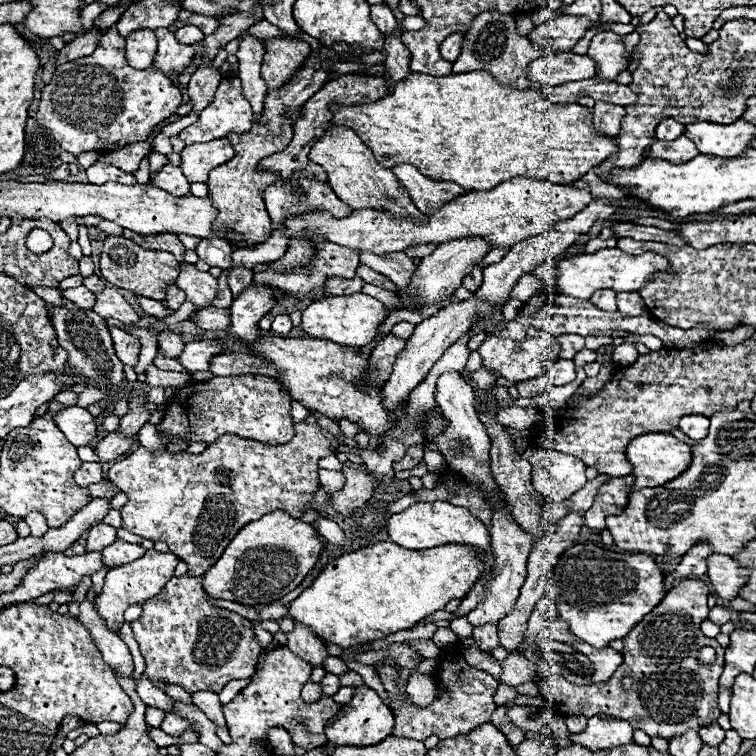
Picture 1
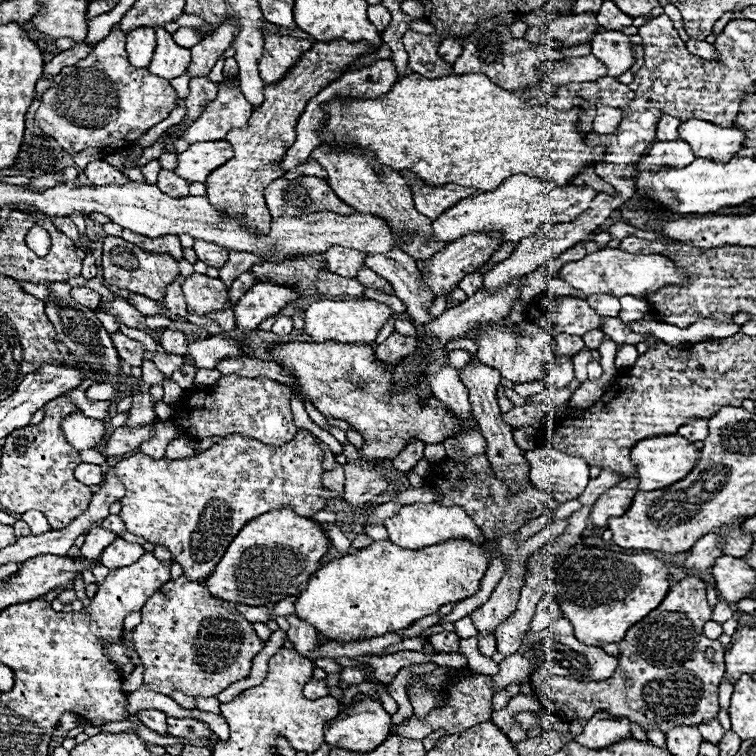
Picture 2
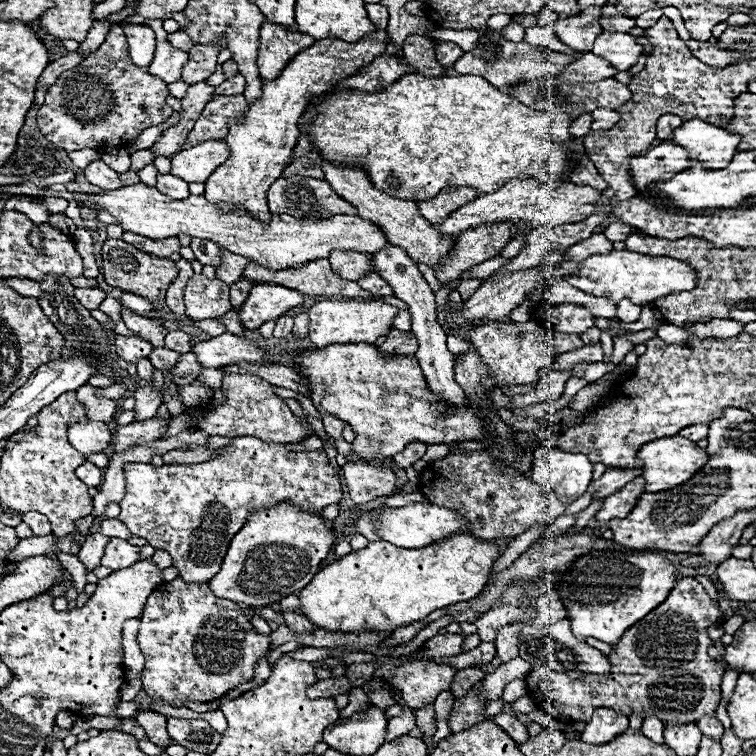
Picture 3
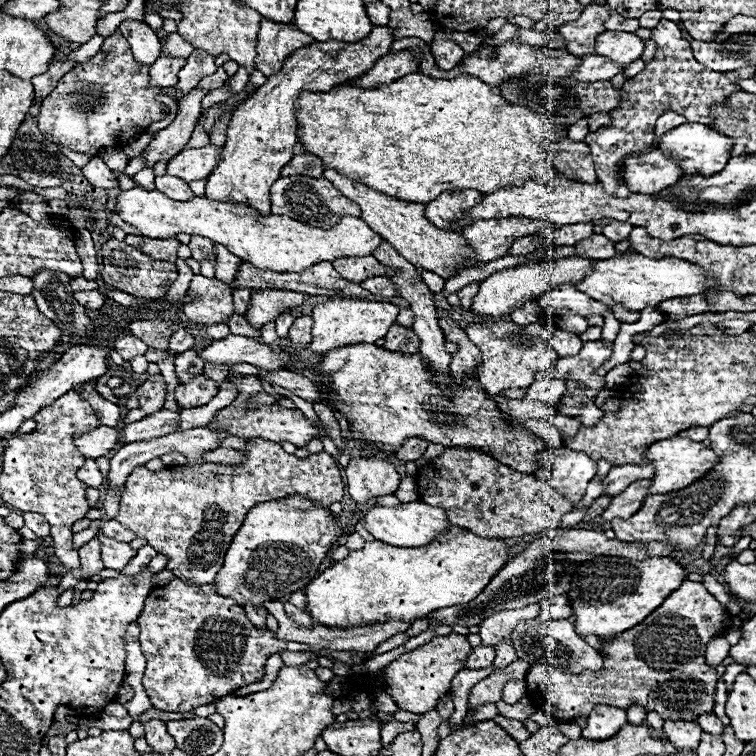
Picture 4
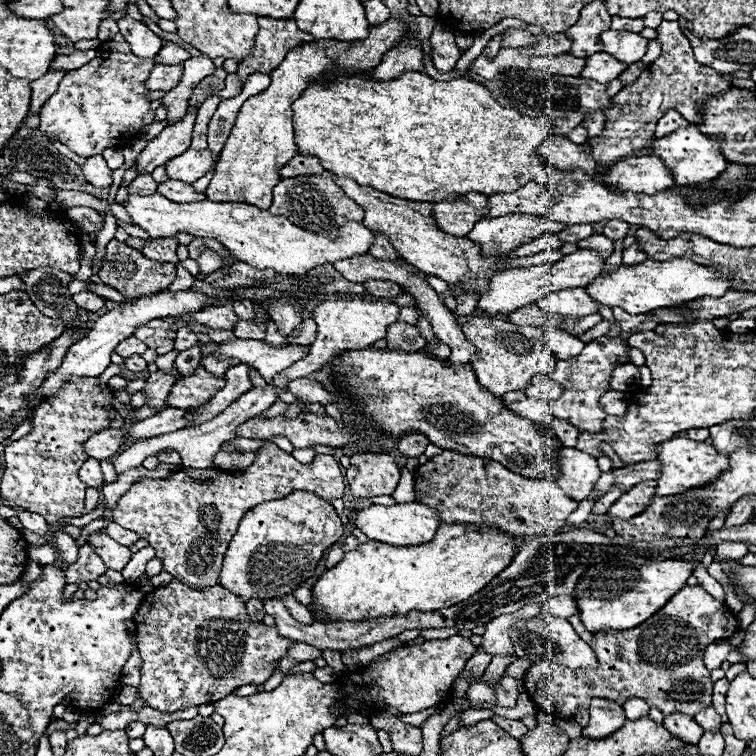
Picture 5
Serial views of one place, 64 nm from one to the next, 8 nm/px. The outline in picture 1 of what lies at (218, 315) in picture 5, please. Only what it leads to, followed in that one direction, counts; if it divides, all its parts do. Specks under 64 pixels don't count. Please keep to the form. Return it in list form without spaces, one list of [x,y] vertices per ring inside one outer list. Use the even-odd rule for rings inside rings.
[[[188,264],[180,270],[176,286],[186,292],[186,300],[192,302],[198,310],[208,308],[218,296],[218,280],[208,272],[200,272],[194,264]]]

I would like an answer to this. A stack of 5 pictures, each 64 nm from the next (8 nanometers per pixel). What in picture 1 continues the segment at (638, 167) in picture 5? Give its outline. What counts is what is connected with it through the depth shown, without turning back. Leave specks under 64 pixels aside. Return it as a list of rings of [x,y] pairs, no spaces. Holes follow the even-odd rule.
[[[680,136],[672,142],[656,140],[648,152],[648,158],[662,158],[662,160],[674,162],[674,164],[688,162],[690,158],[696,158],[696,156],[698,156],[698,150],[696,150],[694,142],[690,142],[686,136]]]

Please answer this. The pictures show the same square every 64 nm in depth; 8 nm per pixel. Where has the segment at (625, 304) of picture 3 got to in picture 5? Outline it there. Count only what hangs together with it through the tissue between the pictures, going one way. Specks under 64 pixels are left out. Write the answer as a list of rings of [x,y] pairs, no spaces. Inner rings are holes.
[[[612,308],[614,318],[620,326],[620,334],[616,338],[608,338],[602,336],[594,342],[585,344],[582,354],[578,354],[578,358],[568,358],[566,362],[556,362],[556,370],[552,374],[552,378],[564,386],[562,396],[552,404],[552,416],[558,420],[566,420],[568,424],[576,426],[580,432],[588,432],[588,434],[598,434],[604,430],[604,418],[608,416],[604,412],[604,408],[600,406],[600,398],[604,392],[610,390],[610,378],[612,378],[612,370],[620,364],[630,362],[630,348],[626,346],[626,338],[630,336],[630,330],[636,330],[646,318],[648,314],[626,314],[622,308]]]

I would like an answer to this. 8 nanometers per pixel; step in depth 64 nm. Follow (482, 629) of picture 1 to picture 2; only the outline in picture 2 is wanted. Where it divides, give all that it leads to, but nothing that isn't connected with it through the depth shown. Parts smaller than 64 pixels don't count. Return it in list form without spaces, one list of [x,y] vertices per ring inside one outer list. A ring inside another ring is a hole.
[[[477,635],[478,638],[478,650],[484,654],[484,656],[492,656],[496,652],[496,638],[494,636],[482,636]]]

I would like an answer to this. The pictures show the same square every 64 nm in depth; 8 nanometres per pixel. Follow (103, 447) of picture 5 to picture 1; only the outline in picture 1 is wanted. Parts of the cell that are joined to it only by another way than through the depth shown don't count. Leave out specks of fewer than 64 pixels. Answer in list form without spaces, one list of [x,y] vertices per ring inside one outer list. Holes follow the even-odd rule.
[[[70,406],[62,412],[58,412],[54,418],[56,418],[58,428],[66,434],[70,444],[74,444],[76,448],[92,444],[98,436],[98,420],[92,418],[86,412],[86,408]]]

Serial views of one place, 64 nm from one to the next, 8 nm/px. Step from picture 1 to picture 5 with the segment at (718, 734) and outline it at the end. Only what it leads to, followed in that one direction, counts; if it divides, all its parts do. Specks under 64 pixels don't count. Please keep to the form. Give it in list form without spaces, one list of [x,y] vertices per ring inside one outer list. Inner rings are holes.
[[[708,706],[706,710],[698,712],[698,714],[694,716],[694,720],[696,720],[704,730],[718,730],[718,728],[722,726],[722,718],[720,718],[720,714],[716,712],[714,706]]]

